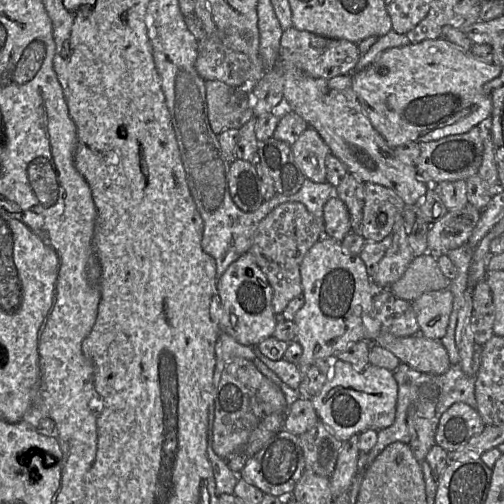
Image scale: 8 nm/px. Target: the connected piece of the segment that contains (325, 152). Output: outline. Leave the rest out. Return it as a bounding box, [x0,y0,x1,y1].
[291,126,331,183]

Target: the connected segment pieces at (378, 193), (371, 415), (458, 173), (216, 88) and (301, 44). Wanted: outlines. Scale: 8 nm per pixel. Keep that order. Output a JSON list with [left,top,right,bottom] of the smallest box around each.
[[360,182,407,242],[311,359,398,442],[414,127,483,185],[205,80,254,135],[280,26,360,79]]

